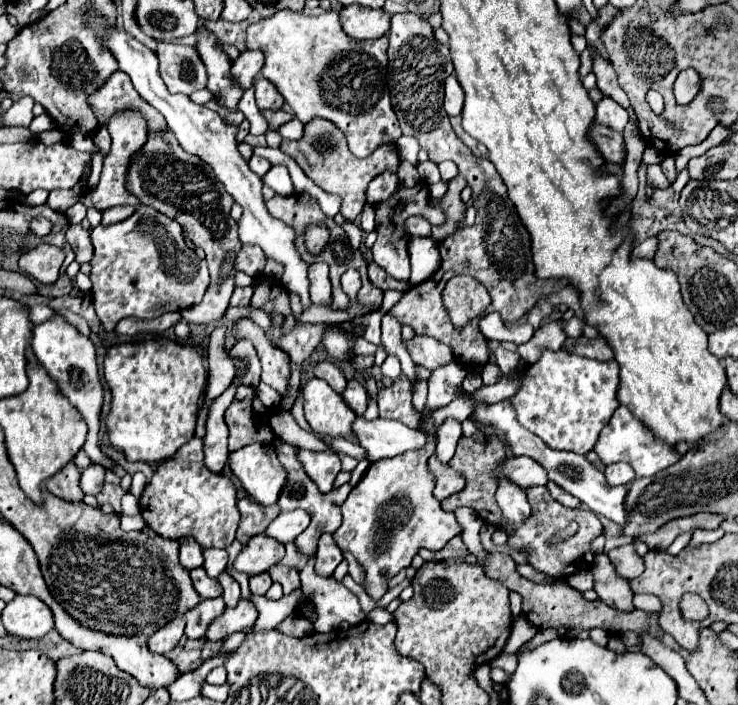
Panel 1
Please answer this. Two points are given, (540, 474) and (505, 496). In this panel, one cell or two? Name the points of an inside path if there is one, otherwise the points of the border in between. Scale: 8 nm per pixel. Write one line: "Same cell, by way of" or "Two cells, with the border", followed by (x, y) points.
Two cells, with the border (498, 479), (503, 477), (508, 478), (510, 481), (517, 483), (523, 490), (525, 490)

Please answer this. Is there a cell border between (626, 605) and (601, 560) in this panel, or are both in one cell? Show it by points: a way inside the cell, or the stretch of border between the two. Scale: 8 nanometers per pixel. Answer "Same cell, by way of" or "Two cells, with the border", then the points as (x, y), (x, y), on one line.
Same cell, by way of (612, 583)

